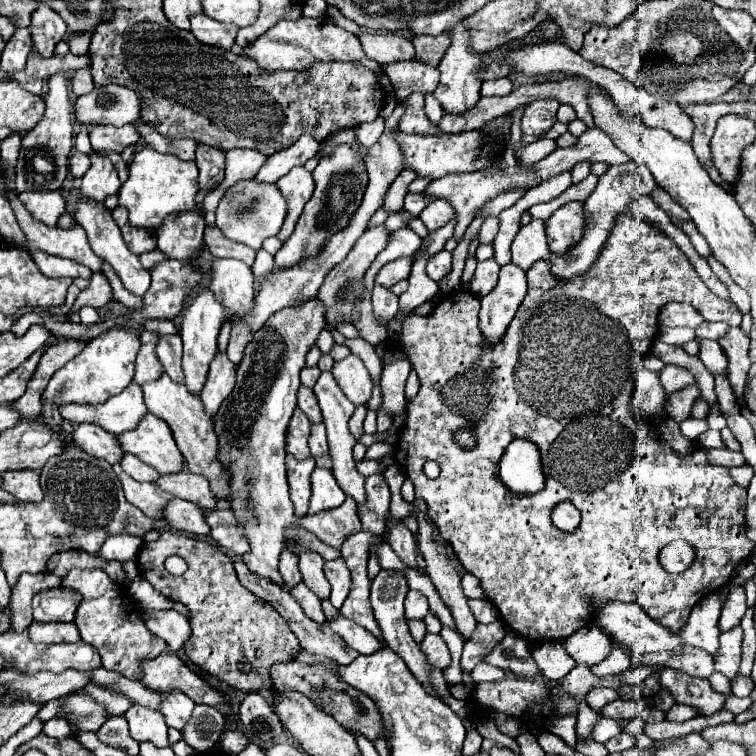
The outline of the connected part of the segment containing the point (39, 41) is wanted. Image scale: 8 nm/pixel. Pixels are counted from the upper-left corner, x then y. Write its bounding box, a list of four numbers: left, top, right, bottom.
[30,2,66,58]

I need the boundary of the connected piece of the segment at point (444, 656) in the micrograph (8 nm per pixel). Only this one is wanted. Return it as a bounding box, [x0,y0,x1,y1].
[420,634,450,668]

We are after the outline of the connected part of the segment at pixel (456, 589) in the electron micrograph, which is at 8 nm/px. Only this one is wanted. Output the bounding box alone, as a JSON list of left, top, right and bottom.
[414,510,476,640]

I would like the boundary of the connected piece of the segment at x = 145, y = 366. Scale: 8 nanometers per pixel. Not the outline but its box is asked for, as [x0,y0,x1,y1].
[134,332,164,384]

